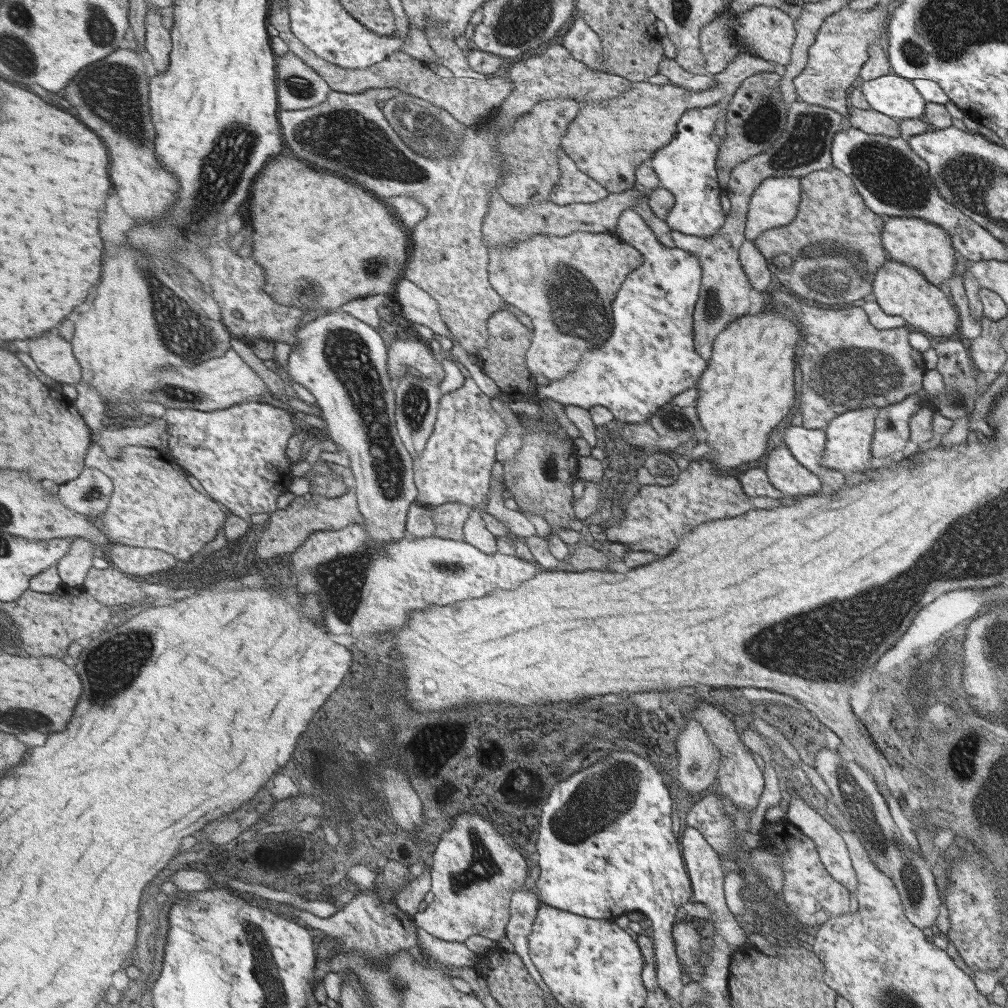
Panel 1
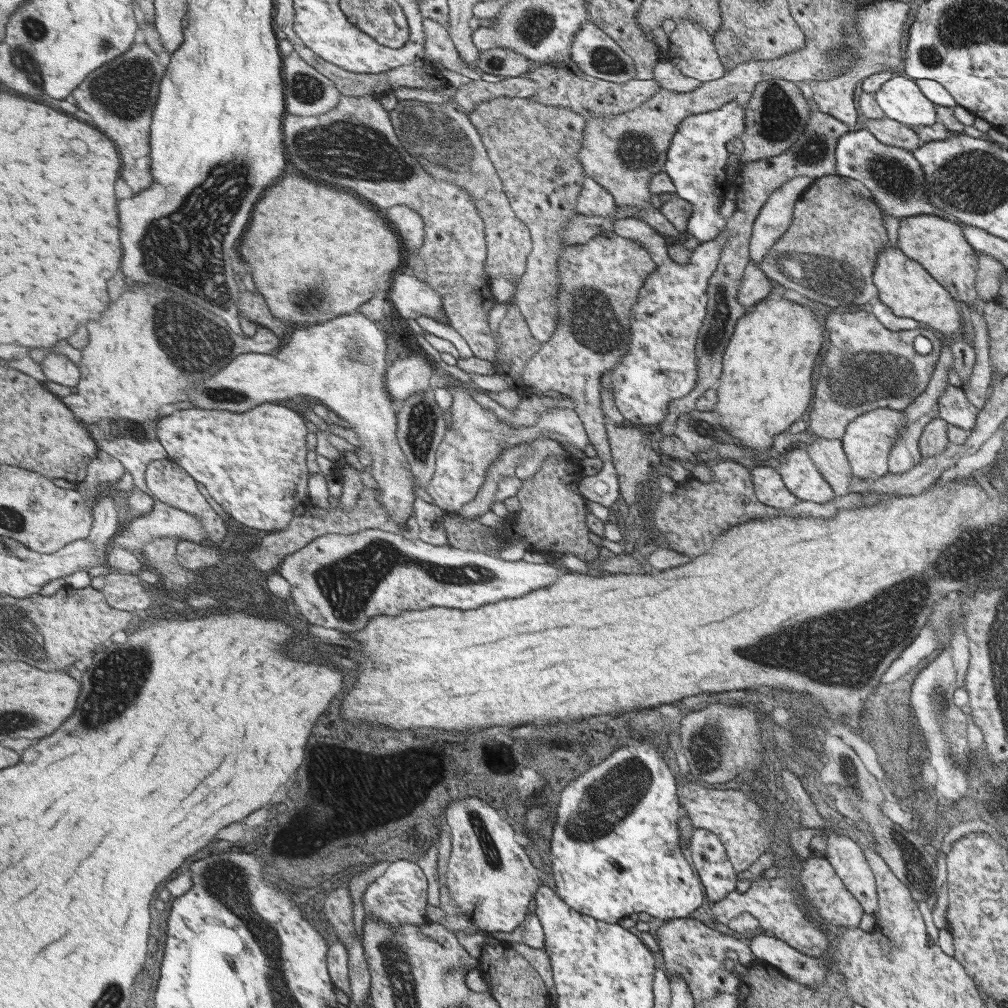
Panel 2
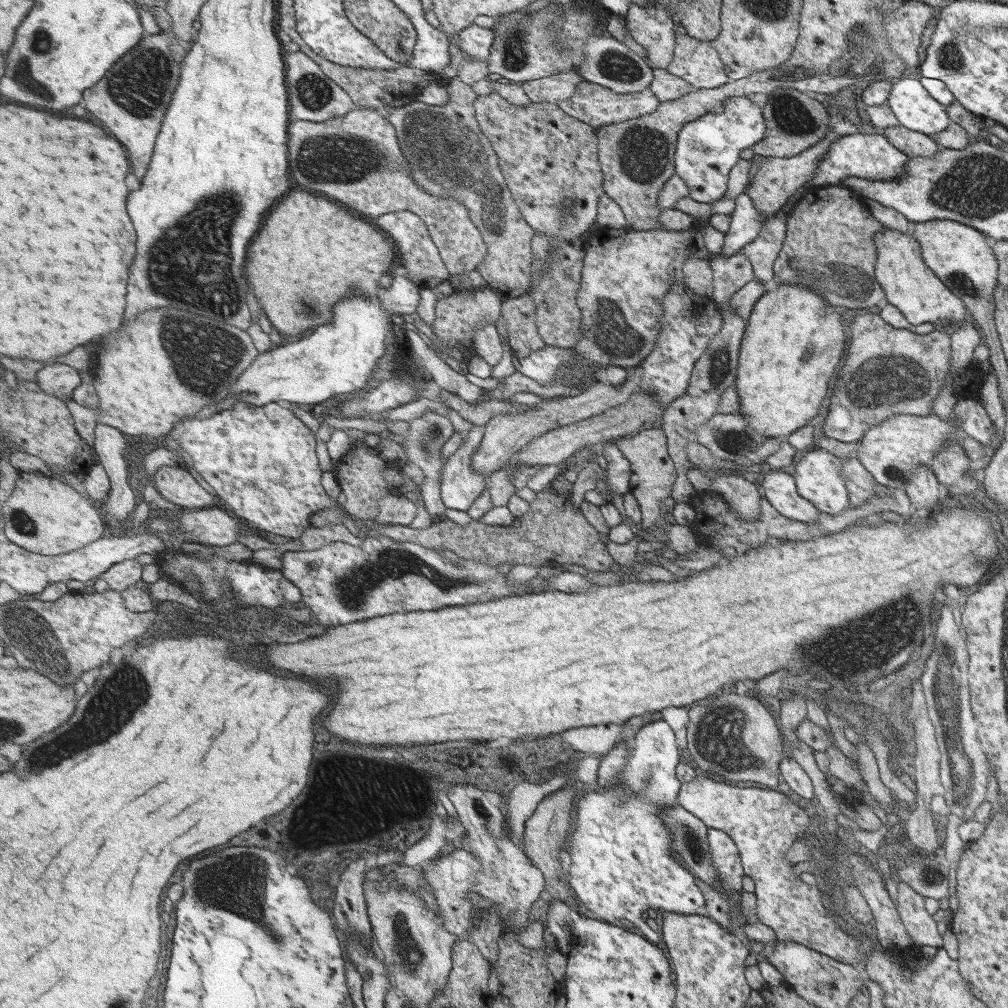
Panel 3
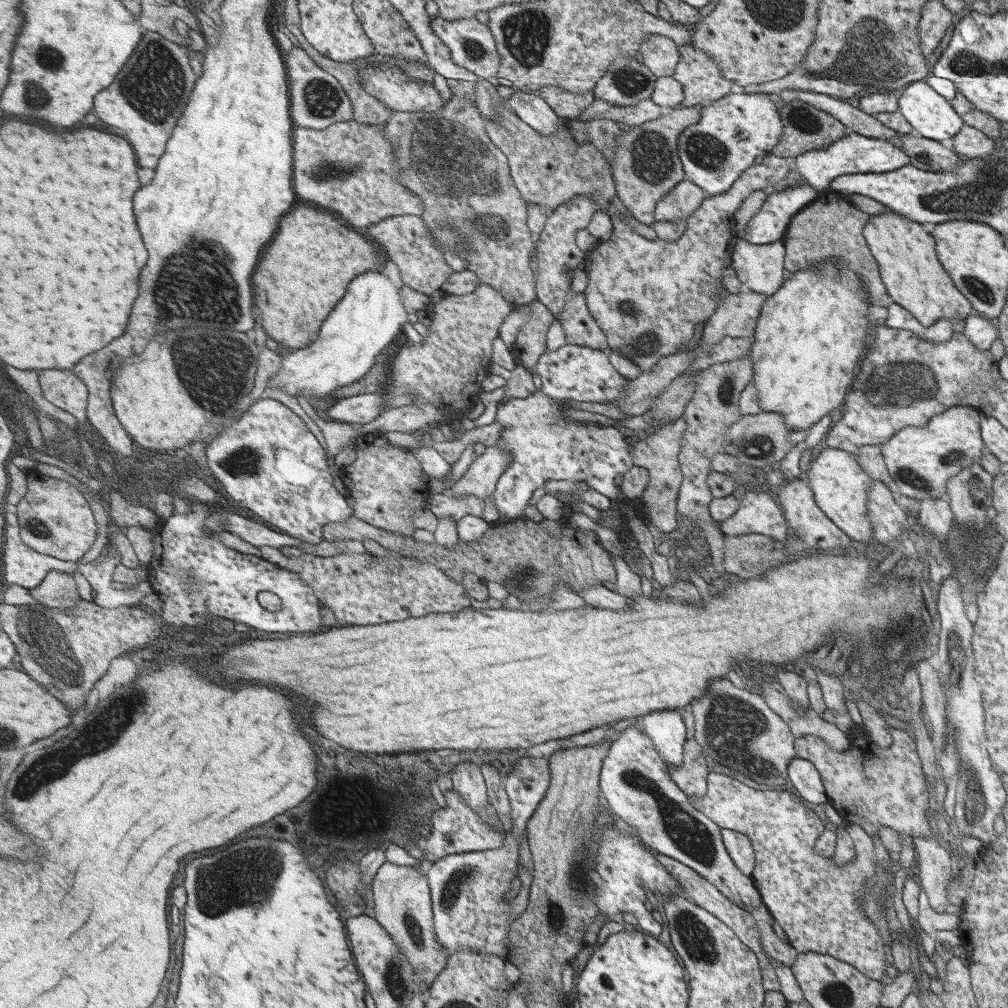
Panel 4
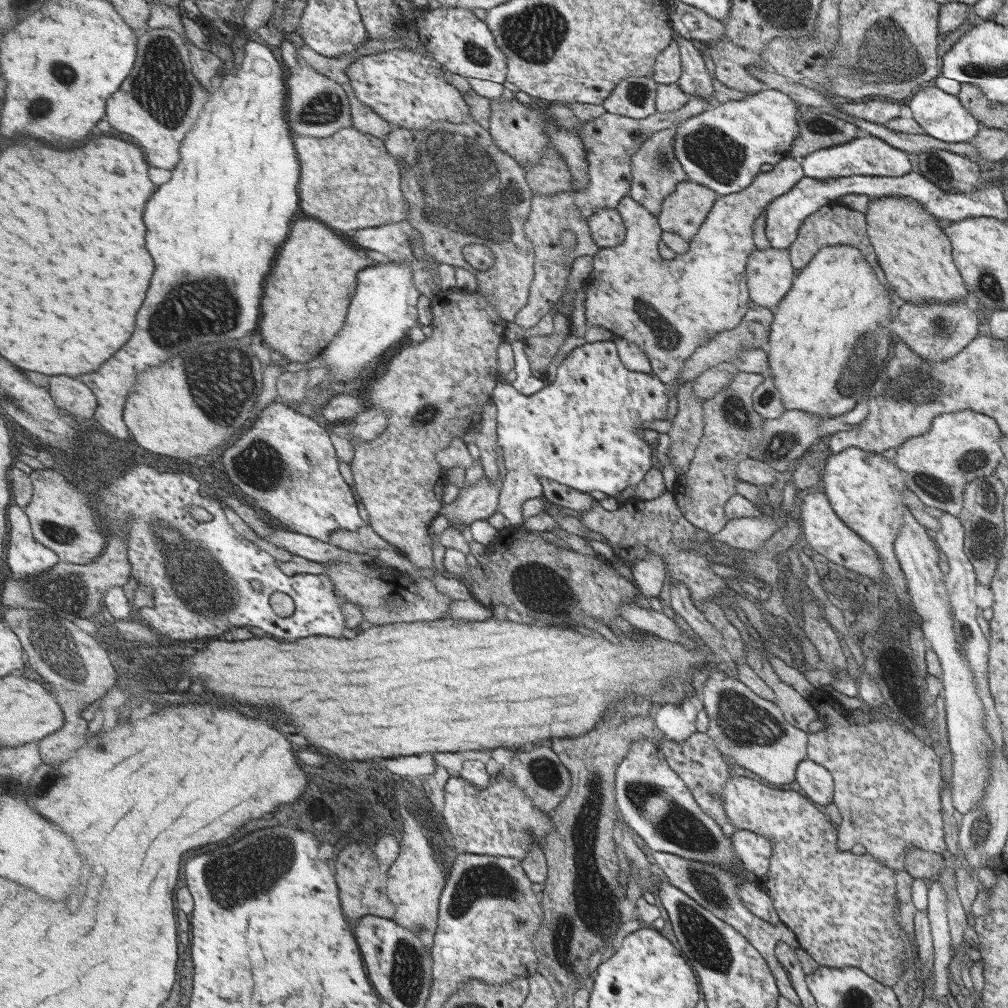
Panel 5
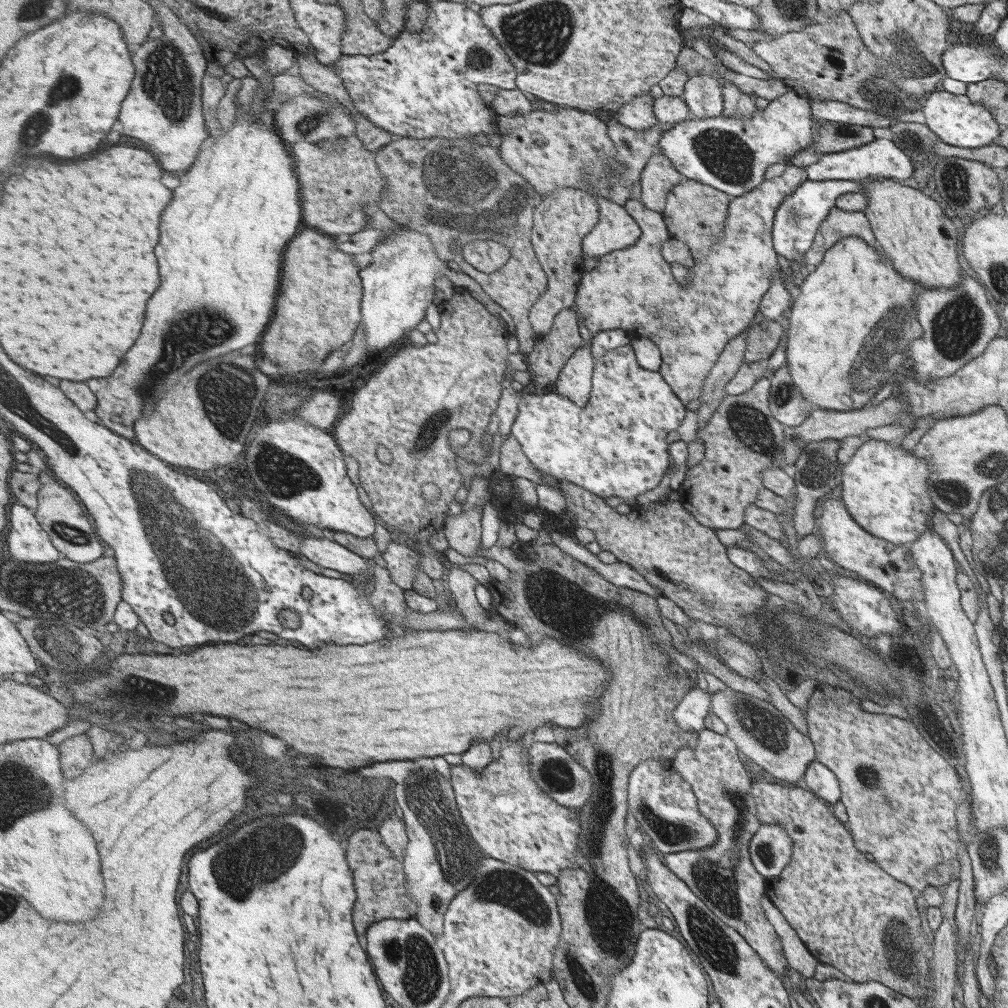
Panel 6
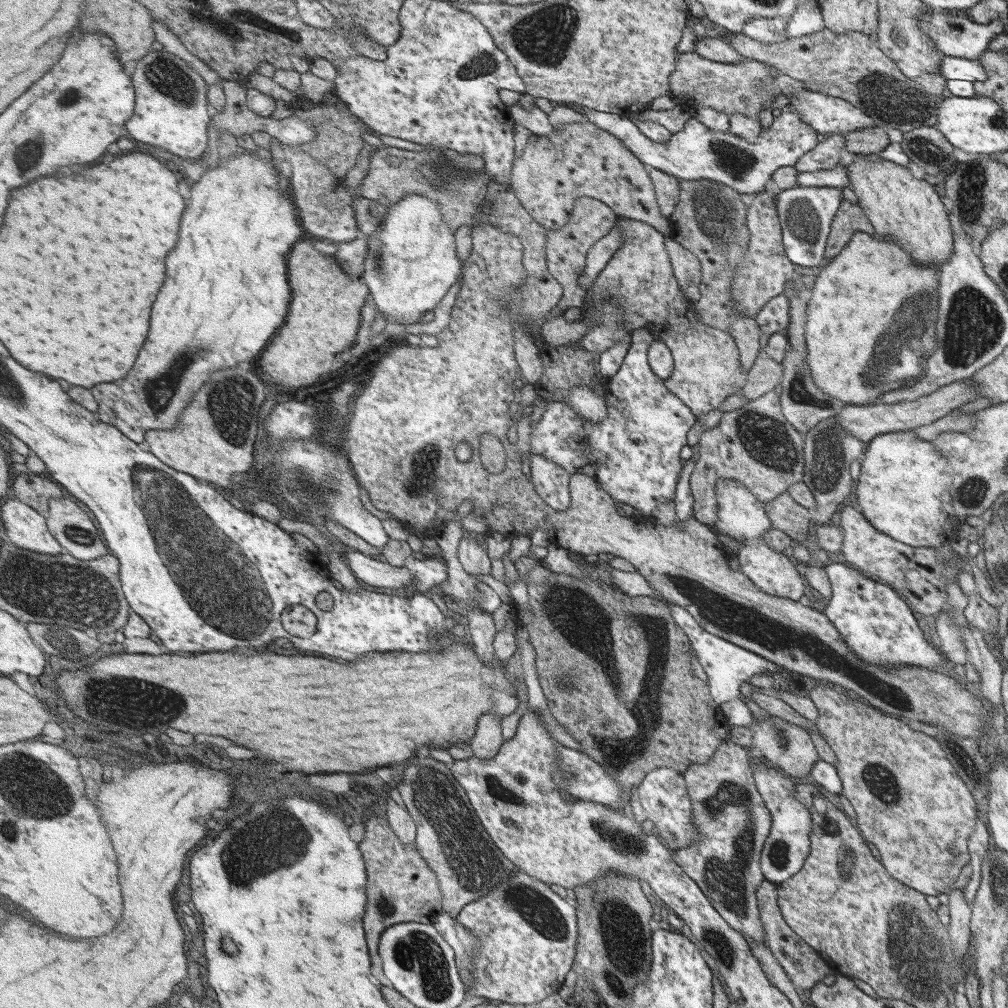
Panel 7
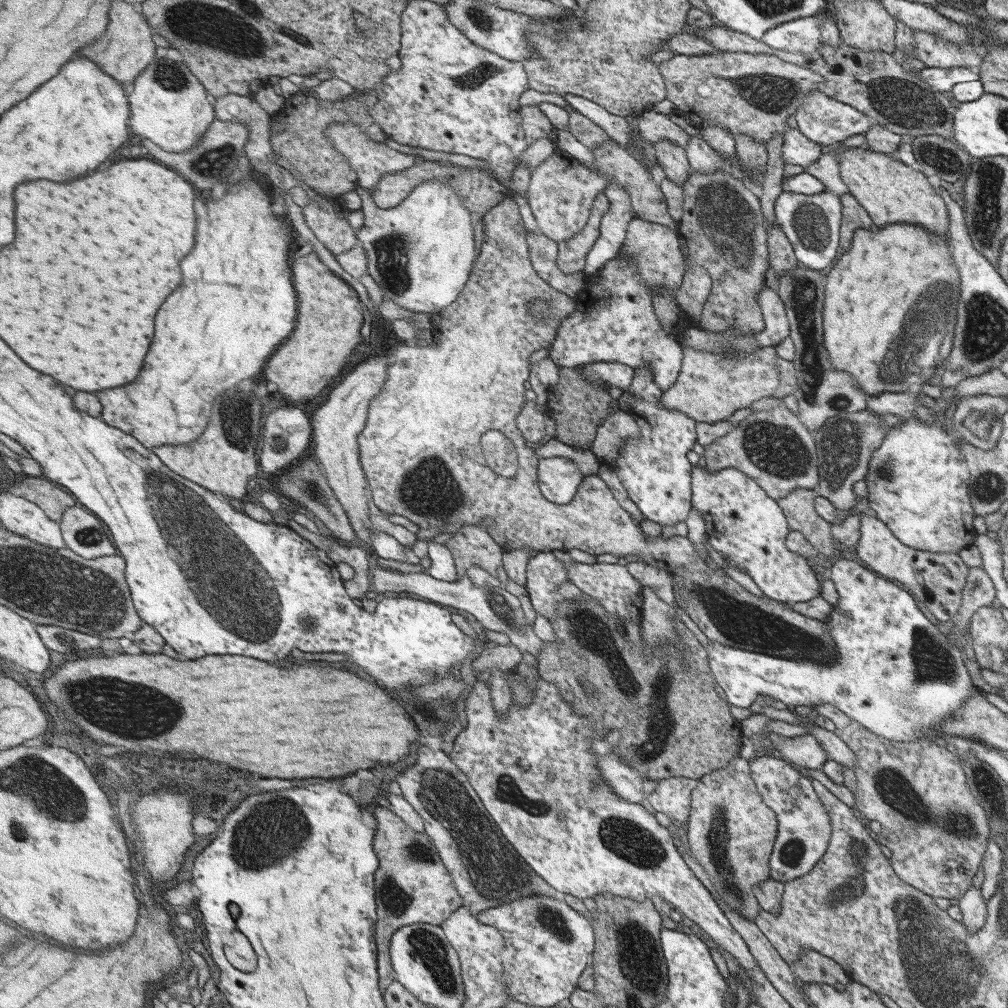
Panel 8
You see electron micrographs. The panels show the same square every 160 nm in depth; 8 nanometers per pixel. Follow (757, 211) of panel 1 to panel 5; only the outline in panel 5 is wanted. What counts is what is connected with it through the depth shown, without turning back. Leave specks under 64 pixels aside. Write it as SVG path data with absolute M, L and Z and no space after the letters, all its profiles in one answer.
M785 248L751 252L746 264L750 300L773 311L791 288L793 269Z

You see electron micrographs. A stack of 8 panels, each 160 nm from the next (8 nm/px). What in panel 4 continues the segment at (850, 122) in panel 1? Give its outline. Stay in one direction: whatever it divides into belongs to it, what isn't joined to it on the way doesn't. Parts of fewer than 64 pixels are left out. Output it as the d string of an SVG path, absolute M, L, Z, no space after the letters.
M914 132L900 135L903 152L910 157L909 164L927 172L949 172L958 168L960 156L943 147L939 141L921 137Z

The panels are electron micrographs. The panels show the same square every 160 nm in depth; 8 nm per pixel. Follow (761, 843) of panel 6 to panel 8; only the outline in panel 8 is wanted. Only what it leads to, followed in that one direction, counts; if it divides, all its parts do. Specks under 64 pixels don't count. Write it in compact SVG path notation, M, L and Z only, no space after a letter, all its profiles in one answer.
M770 756L751 758L750 769L762 801L766 802L778 822L777 839L770 854L770 879L786 884L807 875L814 868L829 849L833 826L811 787L810 778L803 771L781 758Z

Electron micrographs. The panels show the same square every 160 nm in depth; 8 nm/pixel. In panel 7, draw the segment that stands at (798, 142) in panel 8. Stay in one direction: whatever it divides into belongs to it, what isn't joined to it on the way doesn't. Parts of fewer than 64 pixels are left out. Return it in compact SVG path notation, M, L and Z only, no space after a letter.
M571 106L581 112L586 120L595 127L616 136L643 164L649 164L661 172L666 172L678 180L694 181L697 179L712 180L726 184L744 196L753 196L763 190L765 182L771 174L782 166L794 166L798 158L809 152L817 144L815 130L807 125L795 108L785 107L780 115L773 116L767 130L761 128L755 143L735 136L733 132L713 132L691 116L681 131L670 134L669 140L663 144L646 137L634 125L629 116L615 113L597 112L587 107Z

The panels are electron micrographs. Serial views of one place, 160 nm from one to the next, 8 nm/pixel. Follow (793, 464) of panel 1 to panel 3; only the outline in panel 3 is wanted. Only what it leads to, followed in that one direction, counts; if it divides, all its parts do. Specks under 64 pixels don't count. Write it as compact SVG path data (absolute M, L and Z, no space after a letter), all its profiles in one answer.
M811 447L806 450L804 456L797 460L791 476L794 477L798 493L810 501L820 512L835 516L850 506L845 482L843 477L839 476L839 471L841 471L841 462L833 454L823 449Z

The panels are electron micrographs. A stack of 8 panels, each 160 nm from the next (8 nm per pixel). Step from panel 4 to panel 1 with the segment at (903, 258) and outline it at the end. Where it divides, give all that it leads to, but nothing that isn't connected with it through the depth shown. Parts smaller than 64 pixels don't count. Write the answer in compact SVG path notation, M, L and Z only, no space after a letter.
M890 258L876 270L874 280L873 300L889 316L900 316L906 326L917 332L928 333L936 337L949 337L958 331L957 314L949 302L949 298L939 292L936 286L910 265L902 265Z

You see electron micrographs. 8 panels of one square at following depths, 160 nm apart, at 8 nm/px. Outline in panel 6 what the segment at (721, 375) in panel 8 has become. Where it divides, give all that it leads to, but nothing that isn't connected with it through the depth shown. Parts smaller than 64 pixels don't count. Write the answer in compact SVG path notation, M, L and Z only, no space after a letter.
M788 163L786 164L785 170L782 172L781 176L776 176L775 178L770 178L769 180L764 179L758 187L746 192L745 195L732 197L730 199L729 210L726 214L726 226L723 229L723 236L720 236L720 240L716 240L716 243L713 247L711 247L711 250L706 254L706 256L699 257L699 262L695 261L693 266L687 268L689 283L686 284L683 284L683 280L679 280L679 276L675 276L675 272L671 272L671 264L669 264L662 256L662 244L669 238L665 218L660 213L655 212L650 206L646 206L641 200L628 199L624 202L623 208L640 228L640 237L635 241L635 244L632 244L631 246L619 250L613 250L603 256L600 256L594 268L591 270L581 271L582 276L580 277L578 287L576 288L574 305L577 306L576 314L581 319L583 326L585 326L585 328L589 331L589 334L595 334L607 330L623 329L623 332L627 332L632 338L649 338L661 349L663 364L661 365L660 372L665 379L666 384L670 386L671 390L673 390L675 397L677 397L683 405L686 405L690 400L698 399L702 396L703 381L706 379L706 376L710 374L711 368L713 368L717 363L719 356L722 355L726 345L730 343L732 339L747 330L747 326L752 322L753 314L757 312L758 307L761 305L762 296L765 295L770 288L770 279L775 272L780 270L779 264L777 264L777 253L774 251L773 245L774 212L786 196L789 196L789 194L806 181L805 168Z

